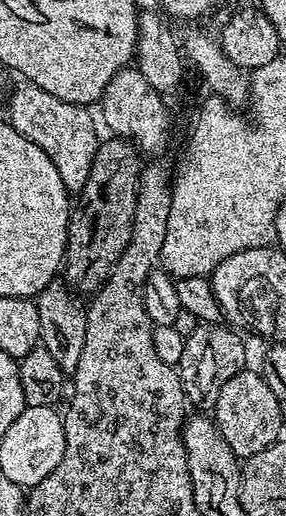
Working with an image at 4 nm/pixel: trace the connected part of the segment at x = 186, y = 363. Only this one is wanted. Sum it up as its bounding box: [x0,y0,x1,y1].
[179,322,246,405]

